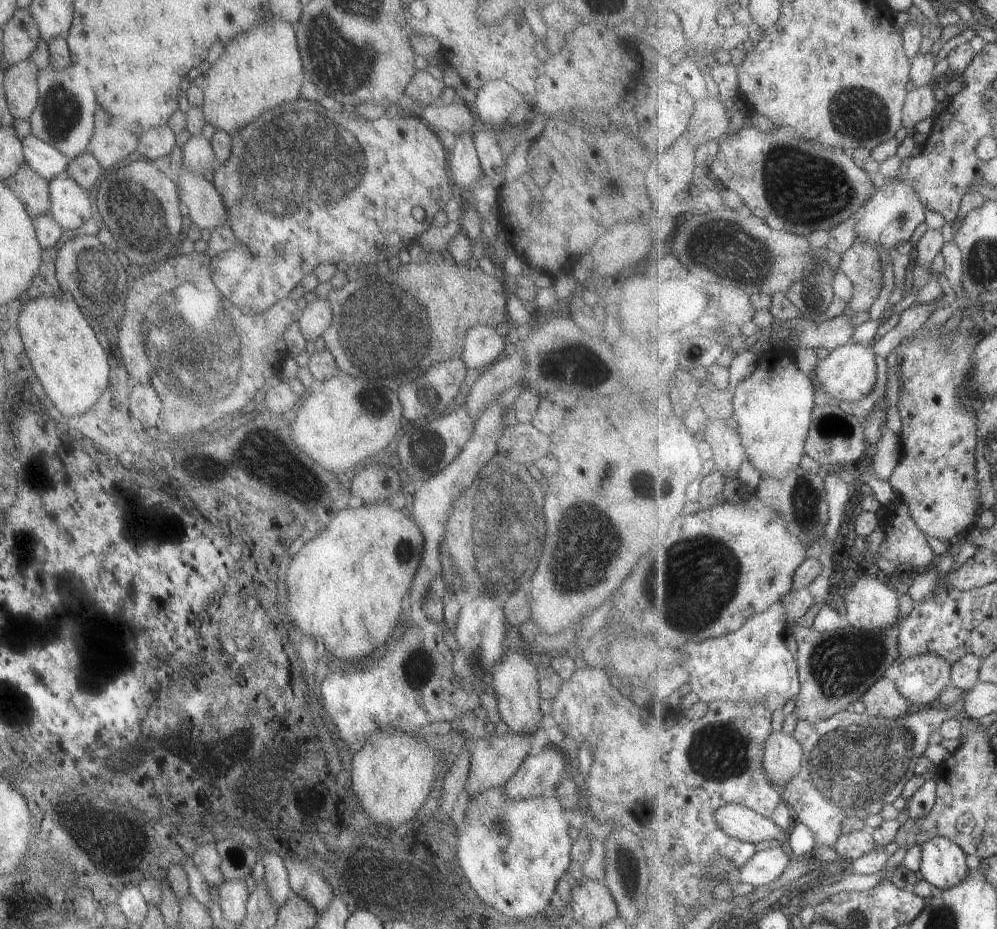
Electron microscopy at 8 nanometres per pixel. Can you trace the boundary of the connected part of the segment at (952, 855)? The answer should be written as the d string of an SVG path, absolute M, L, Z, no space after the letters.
M933 836L921 844L923 880L943 890L957 886L972 872L965 850L944 836Z

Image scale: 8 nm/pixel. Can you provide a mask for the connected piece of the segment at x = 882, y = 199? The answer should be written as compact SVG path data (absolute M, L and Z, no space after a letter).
M896 177L891 181L887 186L881 186L865 203L857 224L859 240L867 240L880 251L882 257L887 257L889 252L895 251L903 242L908 242L917 226L925 223L927 212L913 186L897 180Z

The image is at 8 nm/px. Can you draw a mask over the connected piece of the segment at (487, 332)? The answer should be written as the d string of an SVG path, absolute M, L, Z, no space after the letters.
M474 326L466 330L466 334L462 340L462 349L459 357L464 362L467 369L483 369L502 356L502 349L503 338L495 334L494 328Z

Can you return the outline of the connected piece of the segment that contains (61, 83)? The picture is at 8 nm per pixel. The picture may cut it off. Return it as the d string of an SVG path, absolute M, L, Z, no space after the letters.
M48 64L43 70L38 70L36 89L38 99L26 119L31 127L30 134L57 148L67 160L72 160L83 152L91 139L93 114L97 106L89 76L85 72L73 70L71 66L54 69Z

